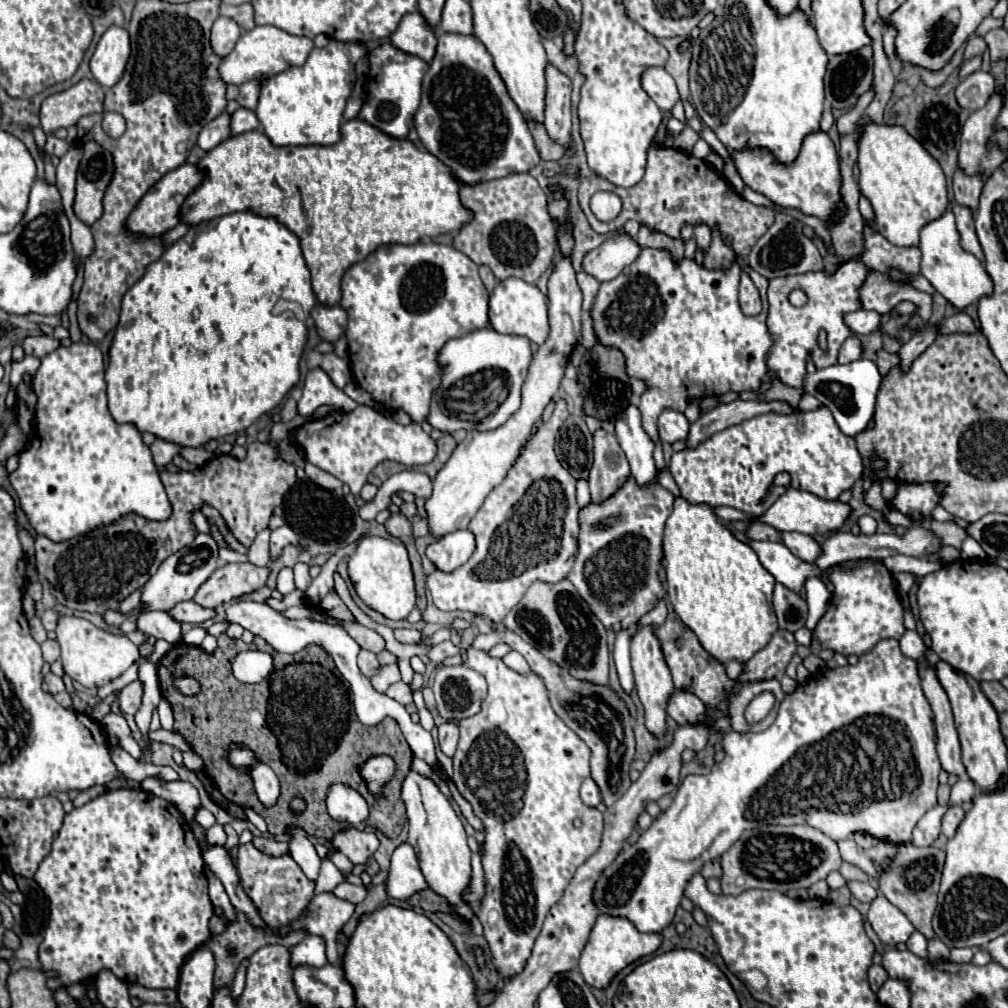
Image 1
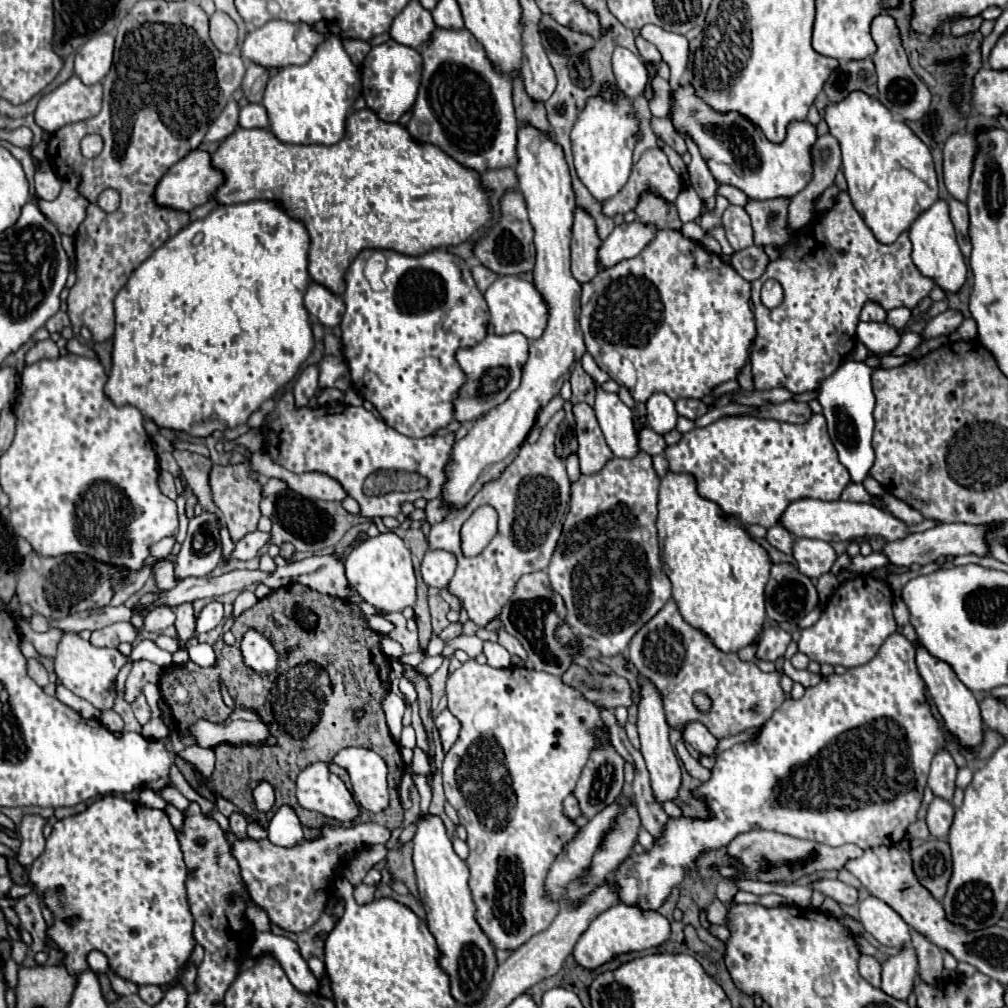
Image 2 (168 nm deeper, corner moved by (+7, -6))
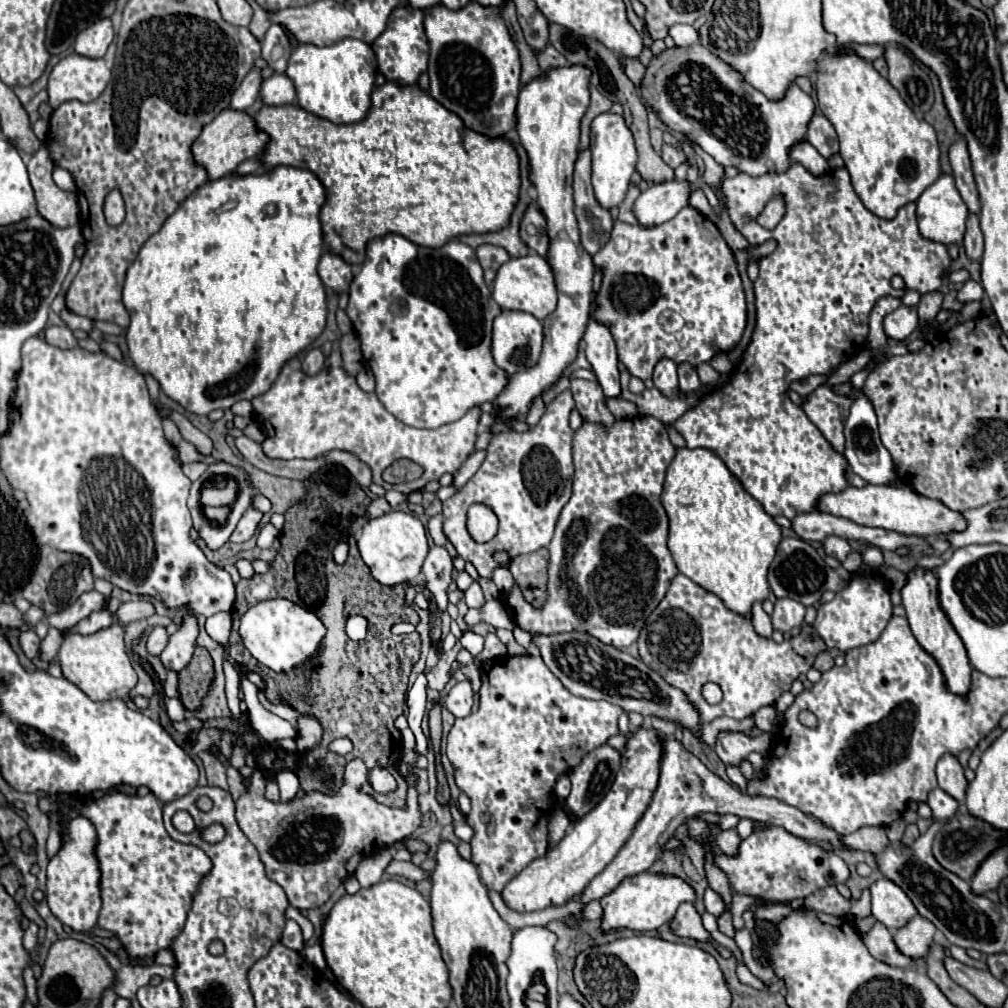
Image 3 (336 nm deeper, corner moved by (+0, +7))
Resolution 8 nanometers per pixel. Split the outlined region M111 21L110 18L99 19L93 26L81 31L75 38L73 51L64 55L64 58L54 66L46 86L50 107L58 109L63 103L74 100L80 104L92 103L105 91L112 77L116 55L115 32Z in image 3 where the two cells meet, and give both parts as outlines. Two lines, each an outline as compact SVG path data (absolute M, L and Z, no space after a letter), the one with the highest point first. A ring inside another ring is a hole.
M110 18L99 19L81 31L75 38L73 51L88 59L104 57L110 45L114 44L115 32L111 21Z
M115 44L110 45L104 57L99 59L88 59L77 52L70 51L64 55L59 63L55 65L49 75L46 92L48 93L48 104L53 109L58 109L63 103L77 101L80 104L92 103L102 95L112 77L114 66L114 55L116 55Z

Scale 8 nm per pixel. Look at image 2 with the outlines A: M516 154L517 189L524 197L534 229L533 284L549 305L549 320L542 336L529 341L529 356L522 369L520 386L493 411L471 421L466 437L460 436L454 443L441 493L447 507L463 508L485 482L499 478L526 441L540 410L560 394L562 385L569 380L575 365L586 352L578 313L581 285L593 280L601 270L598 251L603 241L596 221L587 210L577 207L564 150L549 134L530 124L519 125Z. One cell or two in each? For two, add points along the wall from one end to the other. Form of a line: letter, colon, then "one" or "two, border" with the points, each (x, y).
A: two, border (576, 206), (573, 209), (569, 243), (570, 270), (580, 285)

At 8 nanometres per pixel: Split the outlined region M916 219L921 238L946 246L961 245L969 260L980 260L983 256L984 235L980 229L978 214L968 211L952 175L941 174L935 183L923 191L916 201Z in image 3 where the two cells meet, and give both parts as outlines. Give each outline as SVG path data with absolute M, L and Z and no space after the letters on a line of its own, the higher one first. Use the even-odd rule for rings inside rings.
M941 174L939 179L927 187L916 201L916 219L921 238L946 246L962 244L969 213L966 203L957 191L952 175Z
M969 213L966 220L965 237L961 244L969 260L980 260L984 250L984 235L980 229L978 214Z

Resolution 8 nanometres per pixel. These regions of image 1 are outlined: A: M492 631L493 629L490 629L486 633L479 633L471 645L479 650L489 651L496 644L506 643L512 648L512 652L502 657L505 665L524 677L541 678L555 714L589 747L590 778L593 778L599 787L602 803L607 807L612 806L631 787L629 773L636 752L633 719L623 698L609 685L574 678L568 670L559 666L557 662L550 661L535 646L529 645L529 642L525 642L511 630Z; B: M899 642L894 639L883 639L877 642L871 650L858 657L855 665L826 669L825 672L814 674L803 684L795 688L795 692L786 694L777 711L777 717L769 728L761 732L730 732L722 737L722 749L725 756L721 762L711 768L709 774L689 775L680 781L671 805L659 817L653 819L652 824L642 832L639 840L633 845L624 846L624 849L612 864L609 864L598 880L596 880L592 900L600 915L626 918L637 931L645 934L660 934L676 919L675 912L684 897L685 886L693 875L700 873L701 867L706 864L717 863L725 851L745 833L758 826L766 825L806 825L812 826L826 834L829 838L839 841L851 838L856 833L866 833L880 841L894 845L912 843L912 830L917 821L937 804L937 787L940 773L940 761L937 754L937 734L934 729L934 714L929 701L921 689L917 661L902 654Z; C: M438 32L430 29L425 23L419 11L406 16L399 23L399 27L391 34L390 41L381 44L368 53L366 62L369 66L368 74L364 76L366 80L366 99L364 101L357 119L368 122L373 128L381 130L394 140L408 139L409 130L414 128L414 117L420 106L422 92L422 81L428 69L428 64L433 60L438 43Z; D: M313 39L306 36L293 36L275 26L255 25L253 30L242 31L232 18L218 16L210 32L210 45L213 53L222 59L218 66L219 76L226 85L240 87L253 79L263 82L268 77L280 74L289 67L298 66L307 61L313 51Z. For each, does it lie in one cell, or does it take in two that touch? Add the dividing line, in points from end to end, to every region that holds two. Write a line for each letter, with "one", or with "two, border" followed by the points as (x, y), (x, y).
A: two, border (512, 649), (514, 648), (524, 658), (533, 675)
B: one
C: two, border (389, 42), (407, 53), (416, 54), (427, 64)
D: two, border (243, 32), (236, 40), (232, 50), (221, 58)

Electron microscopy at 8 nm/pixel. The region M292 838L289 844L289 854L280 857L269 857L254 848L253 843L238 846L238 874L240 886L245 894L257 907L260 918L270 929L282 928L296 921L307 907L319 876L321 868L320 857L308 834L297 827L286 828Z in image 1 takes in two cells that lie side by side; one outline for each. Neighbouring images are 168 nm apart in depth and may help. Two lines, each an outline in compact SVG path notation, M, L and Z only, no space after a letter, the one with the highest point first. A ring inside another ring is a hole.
M297 827L286 828L288 835L292 838L289 844L289 854L293 861L301 867L303 874L307 876L310 882L316 883L317 876L321 868L320 857L317 856L317 851L311 841L309 840L308 834L305 831L298 829Z
M253 843L238 846L240 886L257 907L260 918L270 929L282 928L296 921L314 897L316 883L310 882L290 854L269 857L254 848Z

